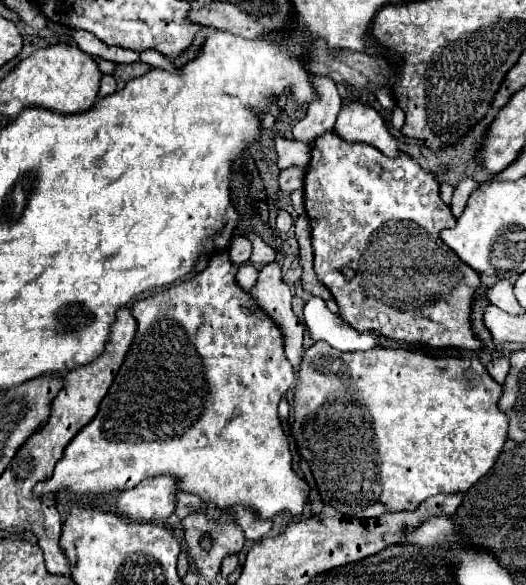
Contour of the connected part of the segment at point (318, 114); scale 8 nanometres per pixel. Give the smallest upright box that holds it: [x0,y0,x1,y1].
[292,76,342,146]

